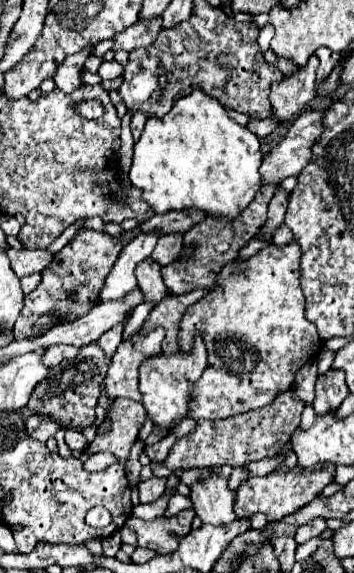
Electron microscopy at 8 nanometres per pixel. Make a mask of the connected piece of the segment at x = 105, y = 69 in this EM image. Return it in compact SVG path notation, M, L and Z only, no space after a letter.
M112 60L112 62L102 62L102 66L98 68L98 76L100 76L102 80L114 80L114 78L122 76L122 66L120 66L116 60Z

